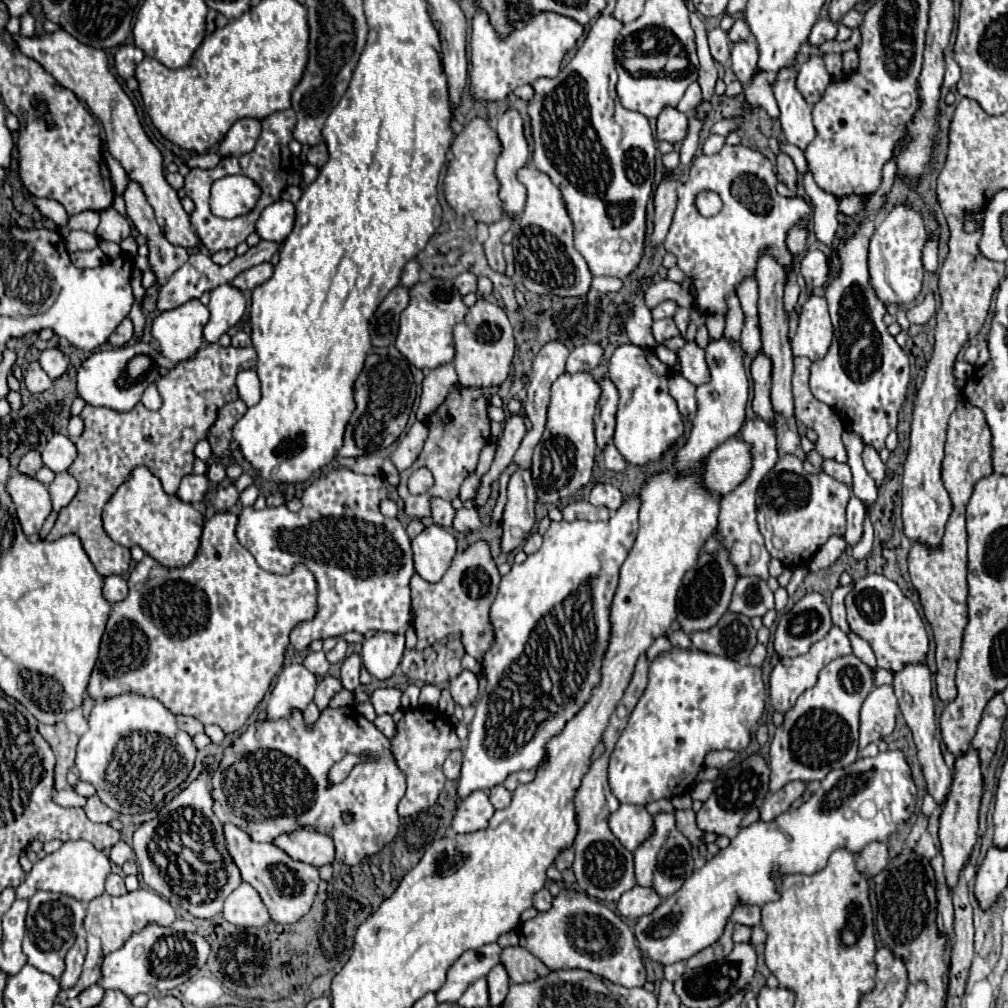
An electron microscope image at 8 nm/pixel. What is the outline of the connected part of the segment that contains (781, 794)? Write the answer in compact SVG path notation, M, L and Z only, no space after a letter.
M790 782L790 784L786 784L784 788L780 788L778 792L774 792L774 794L770 794L766 800L764 800L764 804L762 804L762 808L760 808L760 820L772 820L772 818L776 818L778 814L782 814L782 812L786 812L790 806L792 806L792 802L794 800L798 800L802 794L806 792L806 782Z

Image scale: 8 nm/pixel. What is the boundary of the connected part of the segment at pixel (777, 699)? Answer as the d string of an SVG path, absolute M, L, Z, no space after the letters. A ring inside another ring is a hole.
M834 626L834 628L826 634L826 638L822 638L822 640L816 642L816 644L812 644L812 648L810 648L806 654L796 656L794 660L788 660L788 662L786 662L786 664L788 664L788 668L786 668L788 674L776 676L776 666L774 666L774 670L772 670L772 674L770 674L770 688L768 688L770 702L772 702L774 710L776 710L776 712L782 712L782 714L788 712L788 710L794 706L796 698L798 698L806 688L812 688L812 686L816 684L818 672L820 672L828 662L832 662L834 658L840 658L840 656L846 656L846 654L852 654L850 640L848 640L848 636L846 636L838 626Z

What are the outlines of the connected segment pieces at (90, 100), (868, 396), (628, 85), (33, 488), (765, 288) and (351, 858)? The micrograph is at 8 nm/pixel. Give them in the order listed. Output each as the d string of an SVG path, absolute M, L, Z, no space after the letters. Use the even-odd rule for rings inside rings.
M58 30L54 34L44 34L40 38L38 36L24 38L18 34L18 36L14 36L14 40L22 54L40 62L44 66L44 70L48 70L56 78L56 82L60 82L64 88L72 90L76 94L76 98L86 102L86 106L92 110L92 114L102 122L104 132L106 132L108 152L112 154L112 158L116 158L120 162L120 166L126 170L128 178L142 186L142 192L144 192L148 204L156 212L156 220L158 220L158 226L162 228L162 234L174 246L184 246L184 248L200 246L196 232L192 230L190 216L184 212L184 208L176 196L176 190L164 178L162 154L152 144L152 140L146 136L132 100L126 96L126 92L122 90L118 80L108 70L108 58L106 58L104 50L84 46L82 42L72 38L64 30Z
M894 158L884 166L880 188L866 200L868 220L858 226L854 236L842 242L838 256L842 258L842 268L834 280L826 286L826 300L830 318L834 324L834 340L828 354L822 360L816 360L810 370L810 390L812 394L828 404L842 420L844 428L858 434L866 446L874 450L884 448L884 440L890 430L896 430L898 412L906 398L906 388L910 382L908 356L890 336L884 314L886 306L876 298L868 282L868 238L876 228L876 218L884 204L886 192L892 188L896 178Z
M622 66L618 70L618 96L624 108L636 110L646 118L656 118L666 106L676 106L684 96L686 88L696 76L686 78L656 78L652 74L634 78Z
M16 472L8 478L6 490L16 506L18 520L22 524L24 534L32 536L42 528L44 520L52 512L48 488L40 480Z
M764 256L758 262L756 268L756 280L758 280L758 288L760 288L760 300L758 300L758 314L760 314L760 334L762 334L762 350L772 358L772 406L778 414L782 414L784 418L794 416L794 398L792 398L792 348L788 342L788 322L786 322L786 314L784 314L784 304L782 304L782 296L784 296L784 282L786 282L786 272L784 268Z
M352 706L326 708L312 730L304 726L302 714L298 710L292 712L292 718L282 718L276 722L258 720L250 724L246 734L242 734L230 748L226 748L224 758L220 760L212 778L214 812L222 822L240 826L256 842L272 842L276 836L300 828L326 834L334 840L336 862L348 866L354 866L362 858L380 852L394 840L400 824L396 808L404 792L406 778L390 750L390 740ZM346 754L364 754L368 758L366 762L358 762L346 780L340 784L330 784L328 770Z

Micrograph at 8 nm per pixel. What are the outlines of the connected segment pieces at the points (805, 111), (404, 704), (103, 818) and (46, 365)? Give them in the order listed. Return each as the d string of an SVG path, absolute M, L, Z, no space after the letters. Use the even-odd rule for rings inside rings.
M780 70L774 94L780 106L780 128L786 142L806 150L814 140L816 130L812 126L812 106L808 106L802 94L796 90L796 70Z
M414 684L408 685L403 691L401 698L401 707L404 710L412 710L418 707L418 687Z
M98 796L88 798L88 802L84 806L84 812L92 822L110 822L110 820L118 818L118 814L112 808L108 808Z
M50 348L50 350L44 350L42 354L40 354L40 366L44 368L44 372L52 378L52 380L56 380L58 376L62 376L64 372L66 372L66 368L68 368L68 358L58 350L58 348Z

